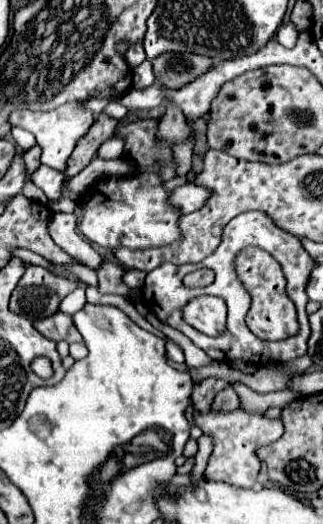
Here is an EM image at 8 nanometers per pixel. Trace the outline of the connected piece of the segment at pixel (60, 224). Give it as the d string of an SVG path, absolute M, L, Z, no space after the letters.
M55 214L51 224L49 224L49 232L51 238L73 258L77 258L79 262L83 262L83 266L97 270L97 266L101 264L101 256L95 252L95 248L79 234L77 230L77 216L75 214Z

